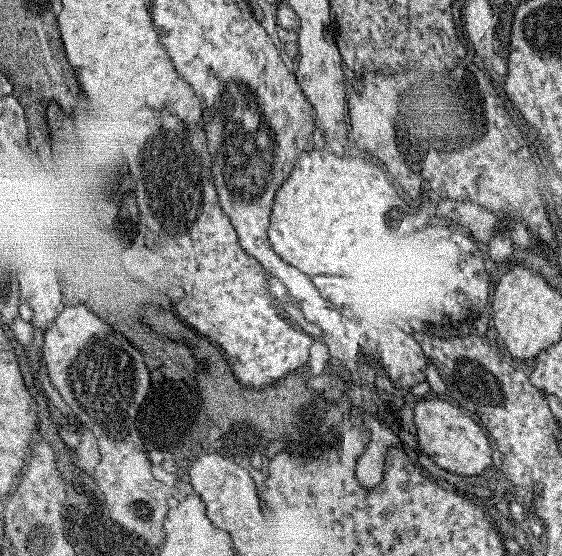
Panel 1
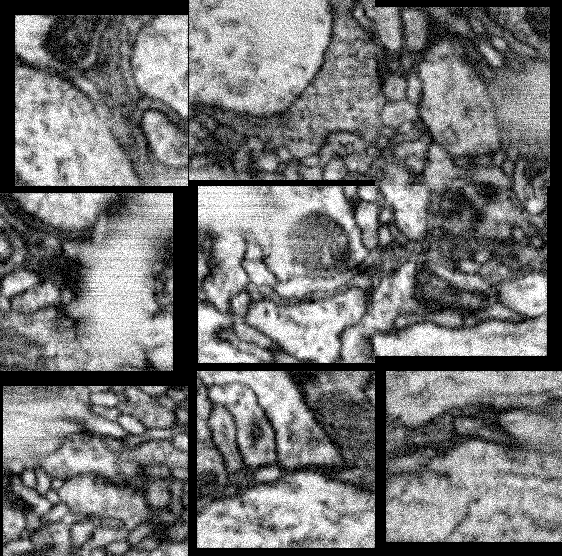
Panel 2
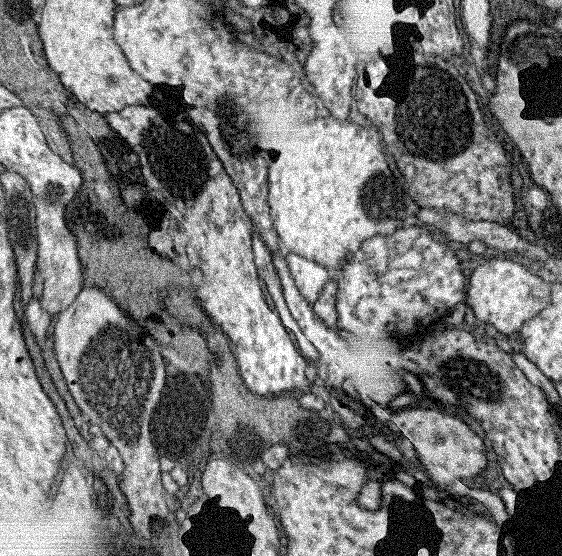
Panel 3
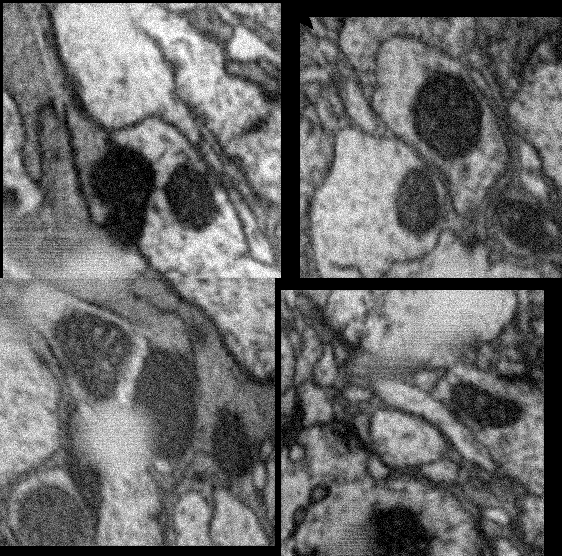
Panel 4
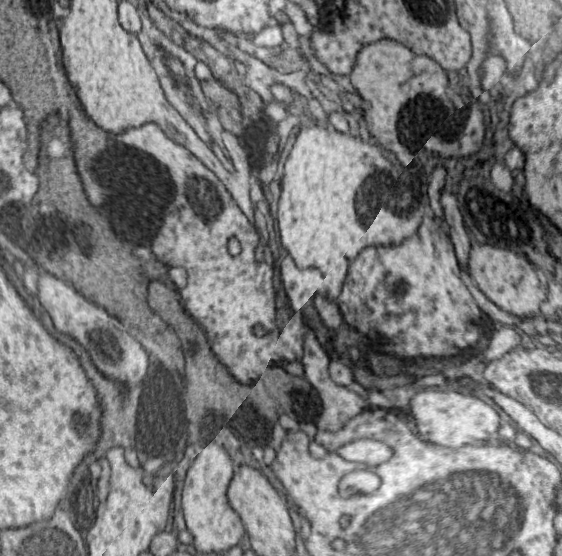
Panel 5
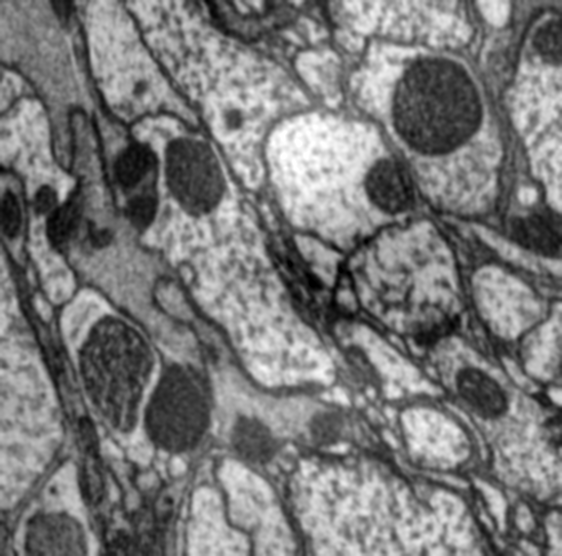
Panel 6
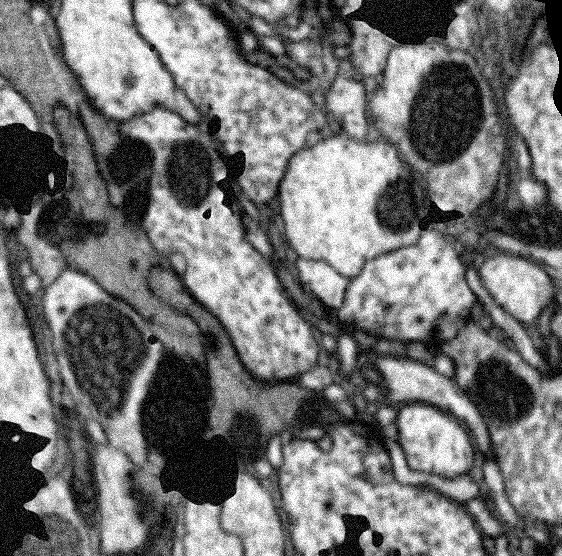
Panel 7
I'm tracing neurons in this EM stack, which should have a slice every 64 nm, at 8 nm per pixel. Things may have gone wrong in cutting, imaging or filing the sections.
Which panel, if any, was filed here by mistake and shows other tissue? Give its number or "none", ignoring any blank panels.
2

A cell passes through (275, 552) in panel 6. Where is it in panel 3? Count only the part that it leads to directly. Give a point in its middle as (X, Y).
(239, 502)

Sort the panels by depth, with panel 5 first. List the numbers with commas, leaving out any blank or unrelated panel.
5, 4, 7, 6, 3, 1

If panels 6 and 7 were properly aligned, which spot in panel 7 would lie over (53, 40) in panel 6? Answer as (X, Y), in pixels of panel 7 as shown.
(25, 32)

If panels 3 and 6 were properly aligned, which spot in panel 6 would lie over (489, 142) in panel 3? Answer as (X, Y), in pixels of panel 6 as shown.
(494, 133)

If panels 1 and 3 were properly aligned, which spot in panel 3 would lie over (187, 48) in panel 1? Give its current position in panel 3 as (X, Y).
(151, 62)

